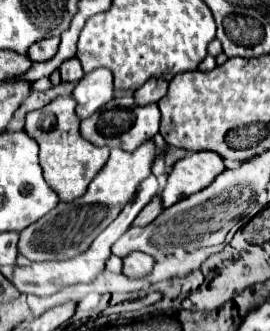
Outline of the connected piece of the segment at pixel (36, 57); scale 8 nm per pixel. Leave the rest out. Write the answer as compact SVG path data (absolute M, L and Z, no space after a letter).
M58 36L44 38L44 40L36 42L36 44L32 44L32 48L28 50L28 56L30 56L32 62L46 62L58 52L58 44L60 44Z

